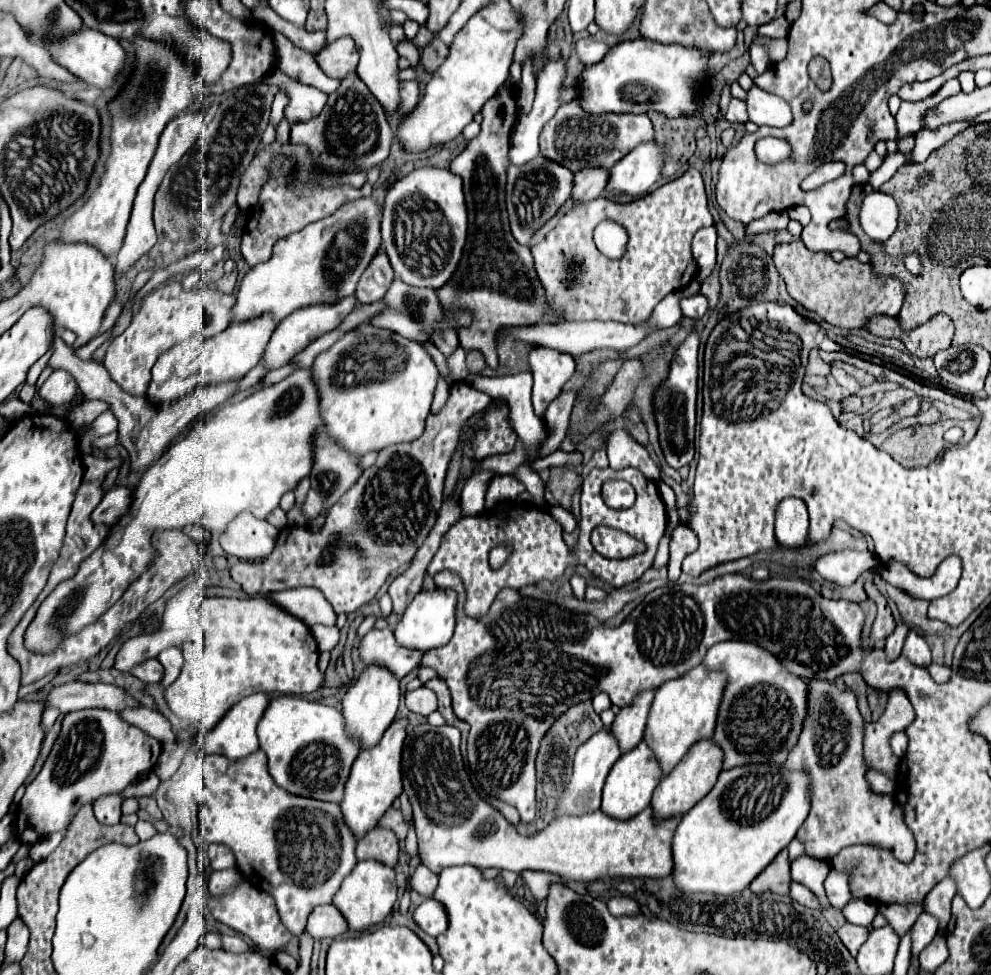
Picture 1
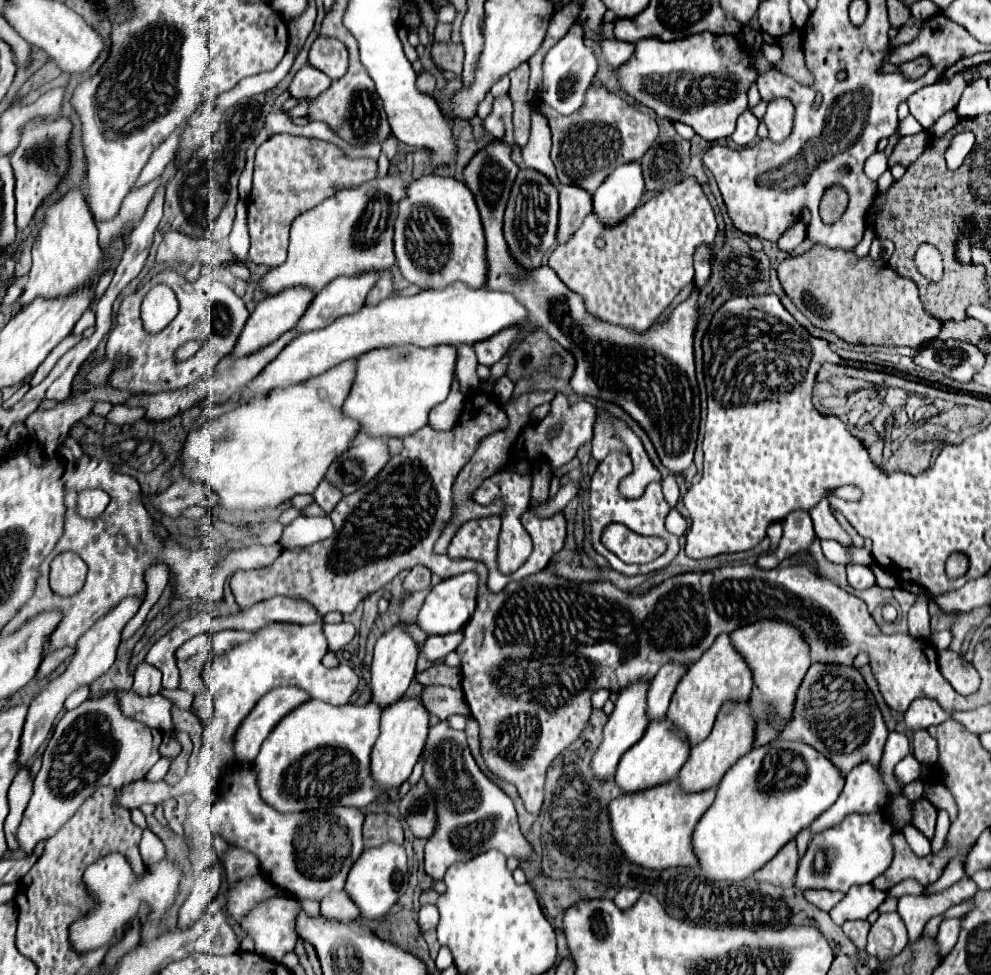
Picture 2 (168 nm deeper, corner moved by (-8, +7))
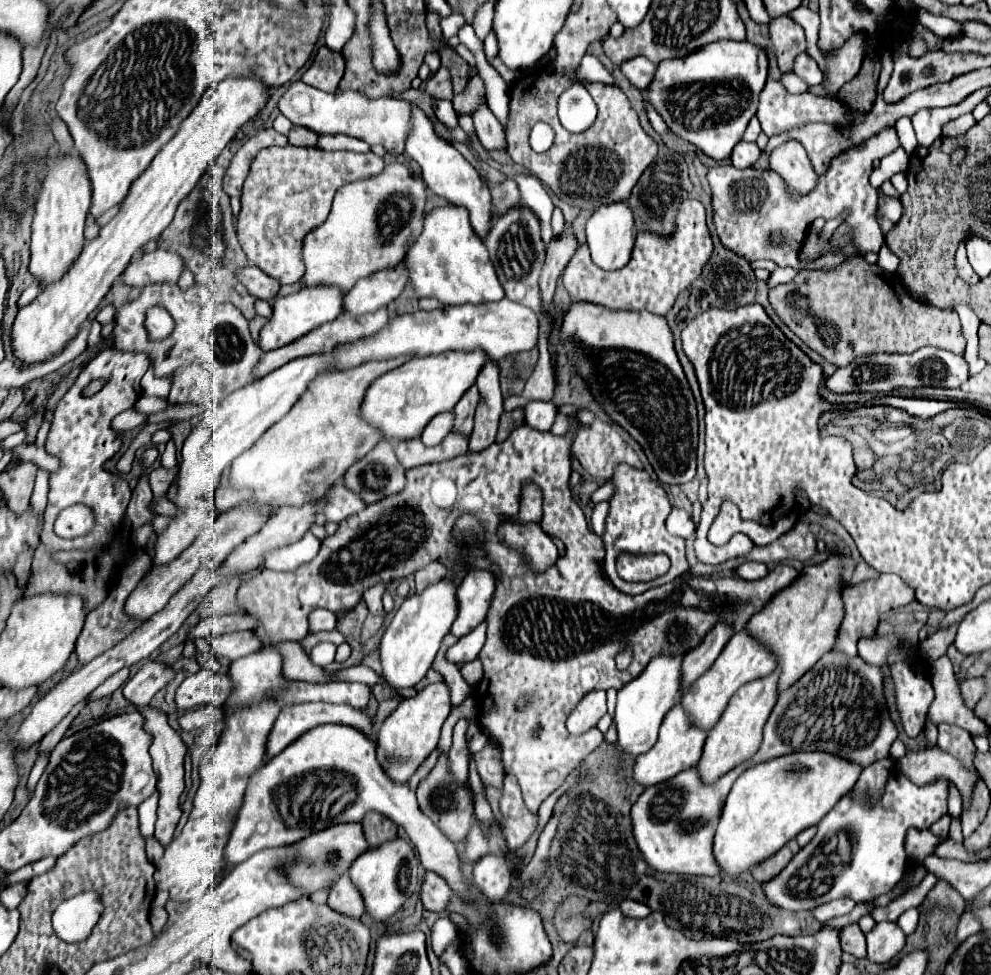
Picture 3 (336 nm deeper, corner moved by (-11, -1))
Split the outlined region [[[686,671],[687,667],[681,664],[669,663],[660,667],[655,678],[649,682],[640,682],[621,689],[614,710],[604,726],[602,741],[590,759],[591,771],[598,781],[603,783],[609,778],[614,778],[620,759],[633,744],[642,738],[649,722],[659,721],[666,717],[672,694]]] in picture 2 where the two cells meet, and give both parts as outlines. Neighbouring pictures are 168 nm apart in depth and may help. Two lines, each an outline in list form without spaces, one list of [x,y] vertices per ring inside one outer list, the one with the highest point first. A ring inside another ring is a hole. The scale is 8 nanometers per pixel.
[[[669,663],[660,667],[655,678],[649,681],[645,703],[649,722],[662,720],[666,717],[672,694],[681,680],[687,667]]]
[[[640,682],[621,689],[618,699],[615,702],[614,710],[603,729],[602,741],[593,752],[590,759],[590,768],[593,775],[601,783],[607,782],[609,778],[614,778],[620,759],[633,744],[636,744],[644,731],[648,727],[647,706],[645,696],[647,694],[649,682]]]

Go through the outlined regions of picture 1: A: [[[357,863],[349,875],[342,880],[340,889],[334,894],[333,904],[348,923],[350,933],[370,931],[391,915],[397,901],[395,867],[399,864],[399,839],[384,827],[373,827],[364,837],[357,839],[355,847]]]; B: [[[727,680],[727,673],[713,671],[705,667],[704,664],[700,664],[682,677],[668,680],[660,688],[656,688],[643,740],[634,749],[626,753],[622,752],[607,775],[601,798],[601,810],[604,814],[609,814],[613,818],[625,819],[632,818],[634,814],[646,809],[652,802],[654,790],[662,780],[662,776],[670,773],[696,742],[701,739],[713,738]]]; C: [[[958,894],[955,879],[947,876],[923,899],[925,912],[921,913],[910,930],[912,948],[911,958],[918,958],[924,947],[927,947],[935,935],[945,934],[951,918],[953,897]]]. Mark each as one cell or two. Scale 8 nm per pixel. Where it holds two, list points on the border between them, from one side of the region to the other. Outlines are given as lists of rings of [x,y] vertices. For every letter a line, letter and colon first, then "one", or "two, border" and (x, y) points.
A: two, border (357, 861), (369, 858), (393, 868)
B: two, border (642, 740), (654, 754), (663, 775)
C: two, border (925, 912), (929, 912), (938, 921), (939, 932)

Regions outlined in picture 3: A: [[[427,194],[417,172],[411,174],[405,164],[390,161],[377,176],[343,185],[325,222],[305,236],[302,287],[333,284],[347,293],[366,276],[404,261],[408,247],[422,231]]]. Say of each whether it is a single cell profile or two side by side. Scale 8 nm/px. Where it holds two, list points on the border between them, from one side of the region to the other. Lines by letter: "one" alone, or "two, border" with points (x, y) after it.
A: one

